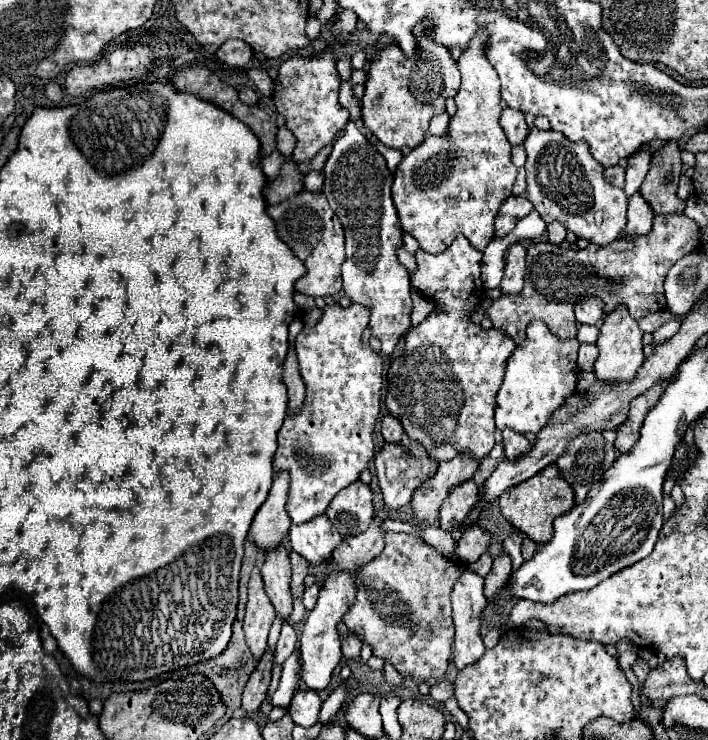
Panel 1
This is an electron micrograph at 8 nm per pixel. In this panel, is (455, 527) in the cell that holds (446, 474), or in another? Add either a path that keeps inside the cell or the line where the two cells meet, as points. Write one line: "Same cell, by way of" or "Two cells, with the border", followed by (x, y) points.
Two cells, with the border (437, 525), (444, 500), (449, 498), (454, 488), (460, 487), (460, 484), (472, 479)

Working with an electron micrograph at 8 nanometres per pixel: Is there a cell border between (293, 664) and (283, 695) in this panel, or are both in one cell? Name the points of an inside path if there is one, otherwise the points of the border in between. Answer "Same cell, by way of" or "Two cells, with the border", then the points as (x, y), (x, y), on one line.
Same cell, by way of (287, 680)

